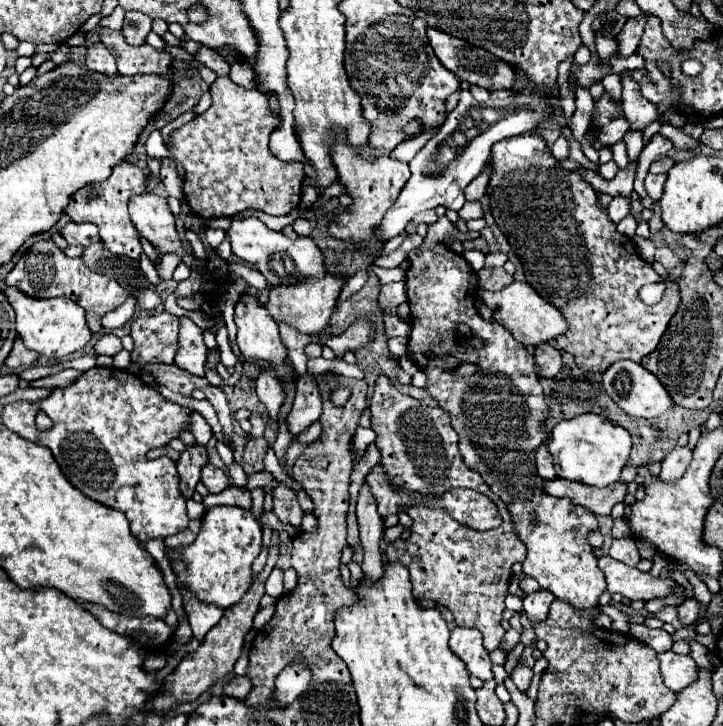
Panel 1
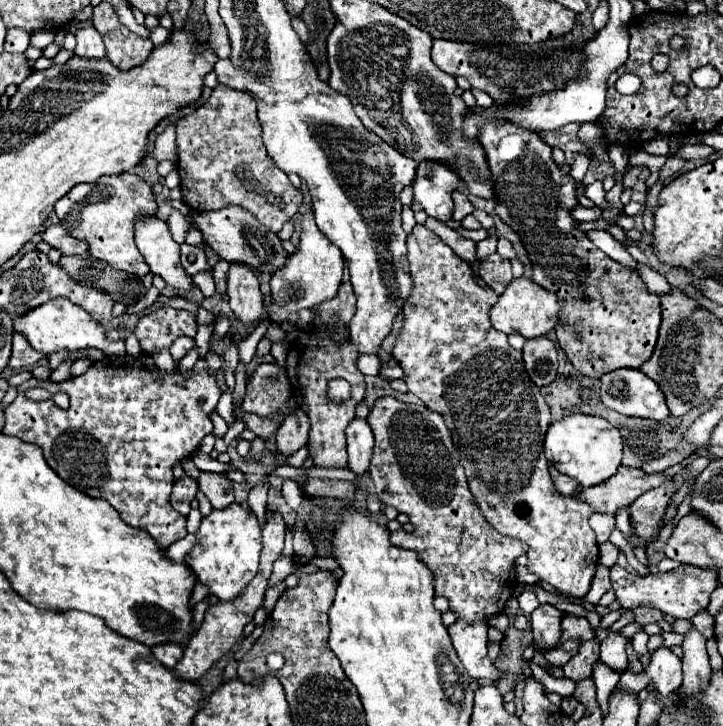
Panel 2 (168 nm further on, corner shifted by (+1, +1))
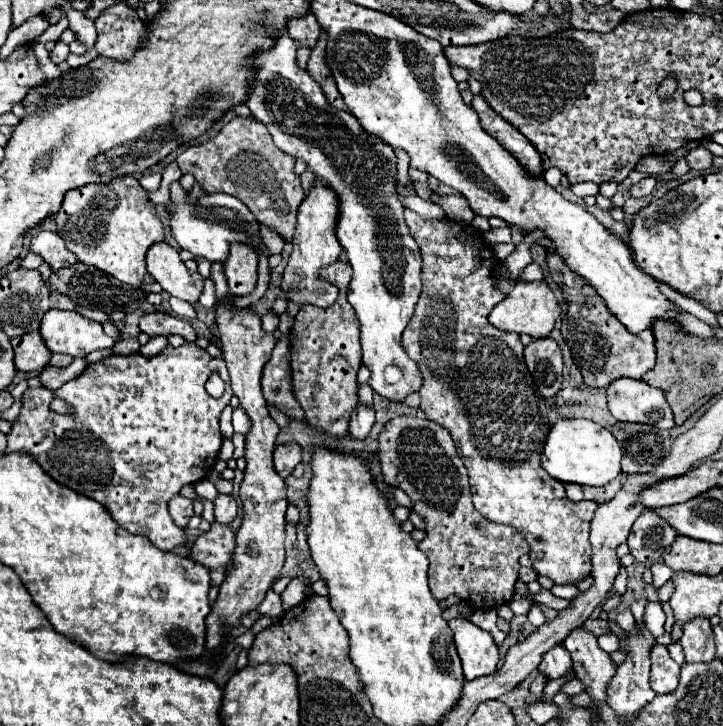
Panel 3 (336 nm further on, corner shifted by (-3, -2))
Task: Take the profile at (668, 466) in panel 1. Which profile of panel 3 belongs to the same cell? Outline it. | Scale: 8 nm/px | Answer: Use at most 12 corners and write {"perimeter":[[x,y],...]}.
{"perimeter":[[643,510],[627,544],[637,562],[651,566],[669,552],[675,528]]}

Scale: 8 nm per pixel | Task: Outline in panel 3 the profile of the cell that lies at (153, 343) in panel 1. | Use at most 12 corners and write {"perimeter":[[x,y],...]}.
{"perimeter":[[149,312],[139,320],[149,336],[179,334],[195,342],[187,320],[165,312]]}

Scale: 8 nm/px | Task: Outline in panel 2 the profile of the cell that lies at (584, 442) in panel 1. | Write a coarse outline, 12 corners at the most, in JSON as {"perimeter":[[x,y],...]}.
{"perimeter":[[593,415],[549,425],[545,457],[583,487],[613,477],[623,441]]}

